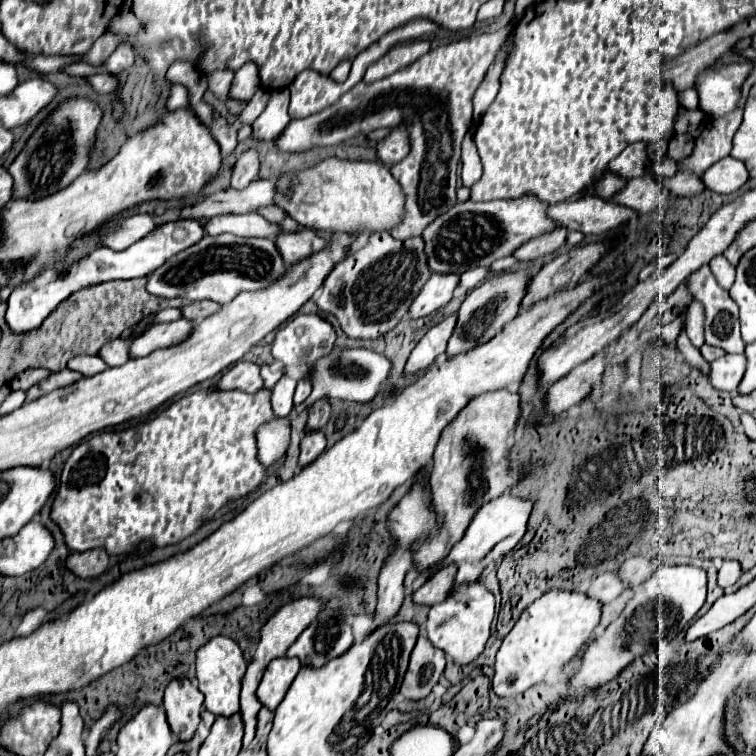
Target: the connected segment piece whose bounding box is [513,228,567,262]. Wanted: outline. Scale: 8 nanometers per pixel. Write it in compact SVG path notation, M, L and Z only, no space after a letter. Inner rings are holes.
M557 228L553 232L547 232L545 236L539 236L537 240L529 240L521 248L517 248L517 252L513 256L517 260L531 262L531 260L543 258L547 254L553 254L555 250L559 250L565 244L565 240L567 240L567 230L565 228Z

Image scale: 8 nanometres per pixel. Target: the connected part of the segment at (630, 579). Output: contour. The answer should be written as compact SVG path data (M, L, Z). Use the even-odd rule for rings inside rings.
M637 556L637 558L629 558L623 566L621 566L621 574L623 578L627 580L629 588L637 588L639 584L643 584L653 572L653 566L651 566L651 560L643 558L643 556Z

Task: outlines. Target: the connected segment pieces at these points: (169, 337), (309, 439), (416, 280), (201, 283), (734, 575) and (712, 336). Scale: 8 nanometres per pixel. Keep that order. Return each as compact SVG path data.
M185 318L175 320L175 322L155 324L143 334L139 334L139 338L131 344L131 358L141 358L141 356L151 354L153 350L177 346L185 342L185 338L193 332L193 328L195 328L195 322L185 320Z
M305 430L303 438L301 438L301 456L299 456L299 464L307 466L309 462L313 462L323 450L325 450L325 434L323 430Z
M375 232L369 234L365 246L353 250L331 270L323 282L323 294L317 298L317 306L333 314L349 338L379 338L409 314L413 300L431 274L423 238L397 240L389 232Z
M233 234L219 236L203 236L197 244L189 246L185 252L169 258L165 266L157 268L149 276L147 288L155 296L163 298L185 298L185 300L215 300L219 304L231 302L239 292L257 292L281 276L285 276L287 268L283 258L271 238L239 238Z
M725 560L723 566L719 568L719 584L723 588L733 586L739 580L739 576L741 576L741 566L735 560Z
M703 264L699 270L691 272L685 280L685 286L693 294L693 298L703 302L703 306L705 306L705 314L707 314L707 318L705 318L705 342L711 344L711 346L719 346L725 352L743 354L745 342L743 342L741 332L739 332L739 308L733 302L733 298L729 296L729 292L719 286L719 282L715 280L715 274L711 272L709 264Z

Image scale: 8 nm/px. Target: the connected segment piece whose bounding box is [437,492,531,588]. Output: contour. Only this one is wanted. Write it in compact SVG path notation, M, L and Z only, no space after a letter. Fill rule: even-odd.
M503 494L503 496L499 496L499 498L493 498L493 500L489 500L487 504L483 504L477 512L475 512L475 516L473 516L473 522L467 526L467 530L465 530L465 536L451 548L451 552L443 558L443 562L439 562L437 566L439 568L445 568L445 566L449 566L449 564L455 564L457 566L457 573L455 578L455 586L457 588L461 583L471 583L473 580L479 580L479 576L481 576L481 572L483 572L483 568L485 568L485 558L489 556L489 552L495 548L495 544L502 544L501 549L504 544L504 554L509 552L521 538L523 538L523 534L525 534L525 528L527 528L527 518L529 518L529 512L531 512L531 502L529 500L521 500L521 498L515 498L515 496L511 496L511 494Z

